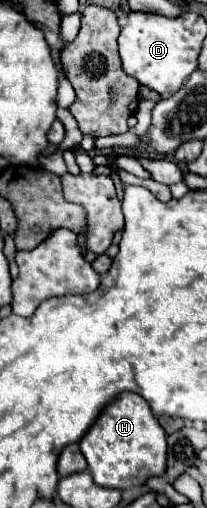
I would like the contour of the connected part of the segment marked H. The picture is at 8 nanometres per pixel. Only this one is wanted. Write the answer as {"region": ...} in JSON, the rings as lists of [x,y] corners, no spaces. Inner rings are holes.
{"region":[[[125,392],[121,394],[121,398],[117,398],[117,402],[113,400],[101,412],[93,428],[85,434],[85,438],[81,438],[79,444],[71,444],[63,448],[57,462],[57,472],[61,478],[65,478],[69,474],[83,472],[89,466],[95,484],[103,488],[127,490],[135,484],[145,484],[149,478],[143,478],[143,474],[161,476],[165,472],[165,462],[167,462],[165,430],[159,426],[145,398],[133,392]]]}

